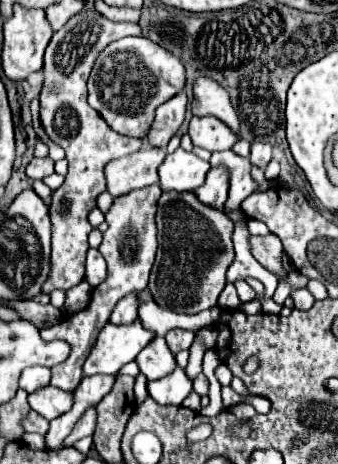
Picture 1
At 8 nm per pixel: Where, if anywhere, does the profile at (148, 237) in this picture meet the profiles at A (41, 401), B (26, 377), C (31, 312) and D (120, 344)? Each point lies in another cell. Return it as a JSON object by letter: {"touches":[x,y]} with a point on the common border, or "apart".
{"A":{"touches":[60,387]},"B":{"touches":[50,375]},"C":{"touches":[53,324]},"D":{"touches":[92,347]}}

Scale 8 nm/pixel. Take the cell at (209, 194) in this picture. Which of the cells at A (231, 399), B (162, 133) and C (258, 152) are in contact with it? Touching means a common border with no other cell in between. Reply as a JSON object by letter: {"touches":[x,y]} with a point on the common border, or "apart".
{"A":"apart","B":"apart","C":"apart"}

